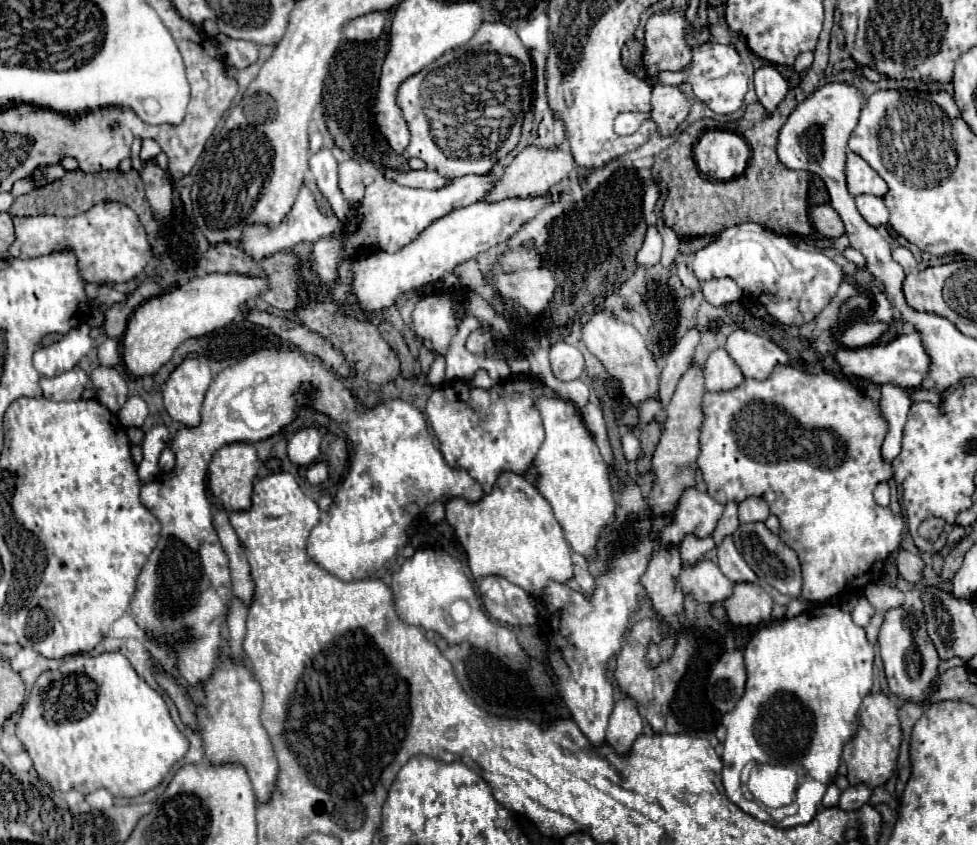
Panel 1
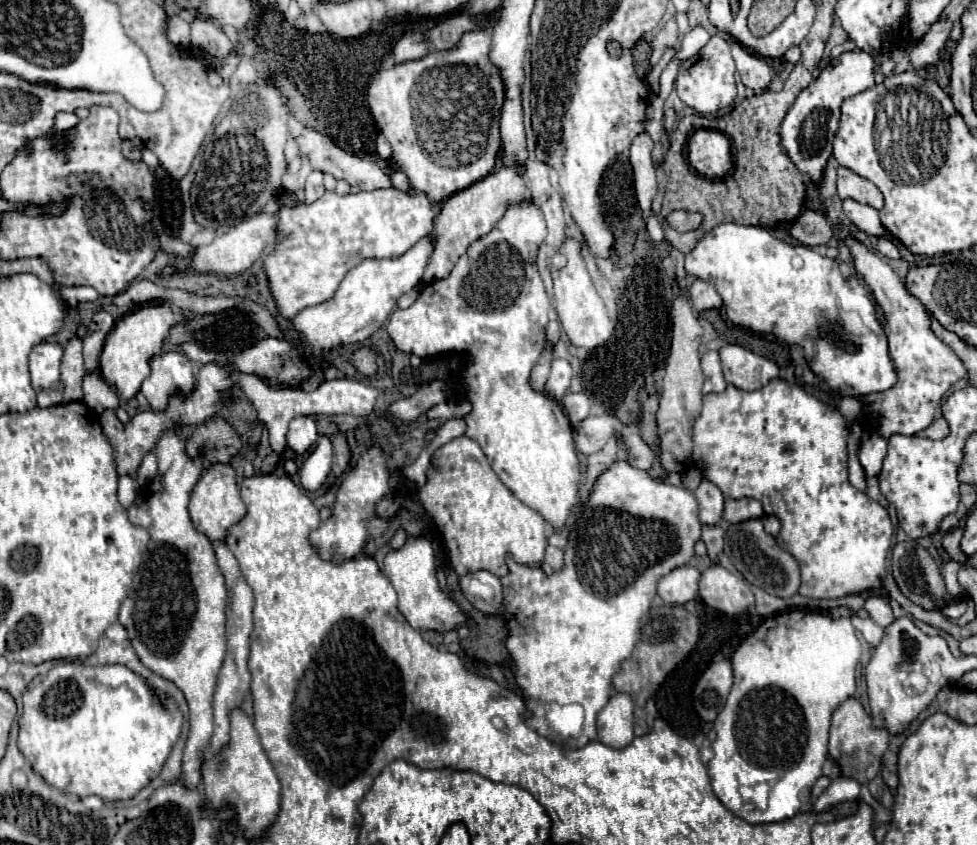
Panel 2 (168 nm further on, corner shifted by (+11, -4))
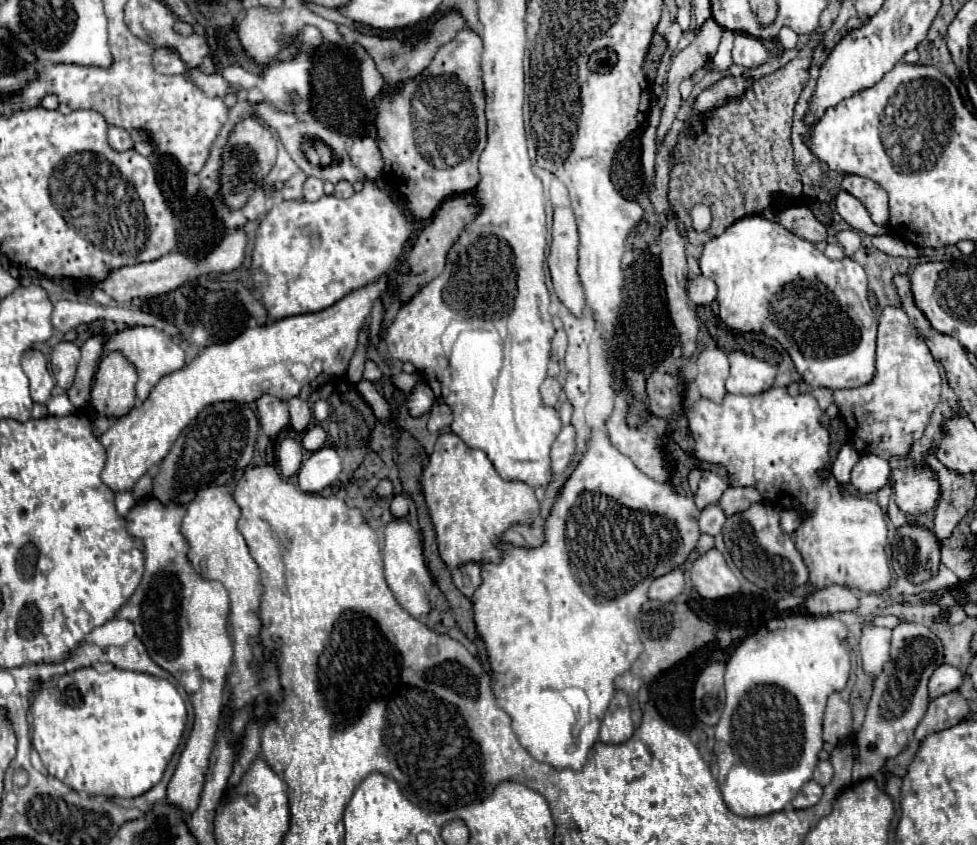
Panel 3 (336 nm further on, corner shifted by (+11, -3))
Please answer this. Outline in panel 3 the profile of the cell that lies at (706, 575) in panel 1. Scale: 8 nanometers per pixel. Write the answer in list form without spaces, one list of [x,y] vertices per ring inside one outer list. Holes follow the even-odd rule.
[[[677,568],[677,570],[671,570],[669,574],[653,580],[647,594],[651,600],[671,602],[683,590],[683,586],[685,586],[685,578],[683,578],[683,572]]]

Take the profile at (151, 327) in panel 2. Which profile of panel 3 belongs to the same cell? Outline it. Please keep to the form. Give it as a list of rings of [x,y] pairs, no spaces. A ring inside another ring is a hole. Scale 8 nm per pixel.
[[[107,352],[95,374],[91,388],[91,404],[99,416],[121,418],[135,406],[135,368],[119,354]]]

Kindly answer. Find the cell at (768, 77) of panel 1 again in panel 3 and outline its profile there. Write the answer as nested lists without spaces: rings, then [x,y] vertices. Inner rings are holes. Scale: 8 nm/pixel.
[[[735,34],[733,44],[733,62],[743,64],[747,68],[755,68],[767,60],[767,48],[761,44],[759,38],[749,34]]]

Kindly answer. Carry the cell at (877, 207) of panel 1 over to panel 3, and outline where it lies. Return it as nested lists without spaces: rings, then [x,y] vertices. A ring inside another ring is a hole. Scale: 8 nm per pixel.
[[[839,190],[839,192],[837,192],[837,198],[835,198],[835,206],[837,206],[839,216],[841,216],[851,228],[855,228],[857,232],[863,232],[863,234],[869,234],[869,236],[887,234],[887,228],[881,228],[881,226],[873,224],[867,208],[865,208],[855,196],[851,196],[849,192]]]

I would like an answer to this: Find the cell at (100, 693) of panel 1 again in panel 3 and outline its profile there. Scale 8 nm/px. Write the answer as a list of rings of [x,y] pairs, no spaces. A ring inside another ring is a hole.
[[[79,668],[59,676],[59,680],[49,686],[41,686],[37,692],[33,700],[33,746],[47,772],[75,792],[91,796],[103,794],[107,798],[137,798],[161,780],[167,762],[181,742],[185,722],[185,702],[171,682],[121,668],[103,674],[95,668]]]

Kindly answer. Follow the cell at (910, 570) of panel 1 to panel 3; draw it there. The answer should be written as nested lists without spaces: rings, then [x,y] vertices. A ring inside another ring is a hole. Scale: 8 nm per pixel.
[[[907,522],[901,528],[897,528],[893,542],[893,556],[891,556],[891,566],[897,572],[899,578],[907,578],[909,582],[925,582],[929,580],[939,566],[939,540],[935,538],[933,532],[929,532],[923,524],[919,522]]]

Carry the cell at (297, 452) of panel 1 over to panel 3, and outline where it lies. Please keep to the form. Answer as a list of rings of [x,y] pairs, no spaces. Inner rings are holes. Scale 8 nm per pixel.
[[[301,398],[289,400],[289,416],[291,416],[291,428],[297,432],[305,432],[311,424],[311,406],[309,402]]]

